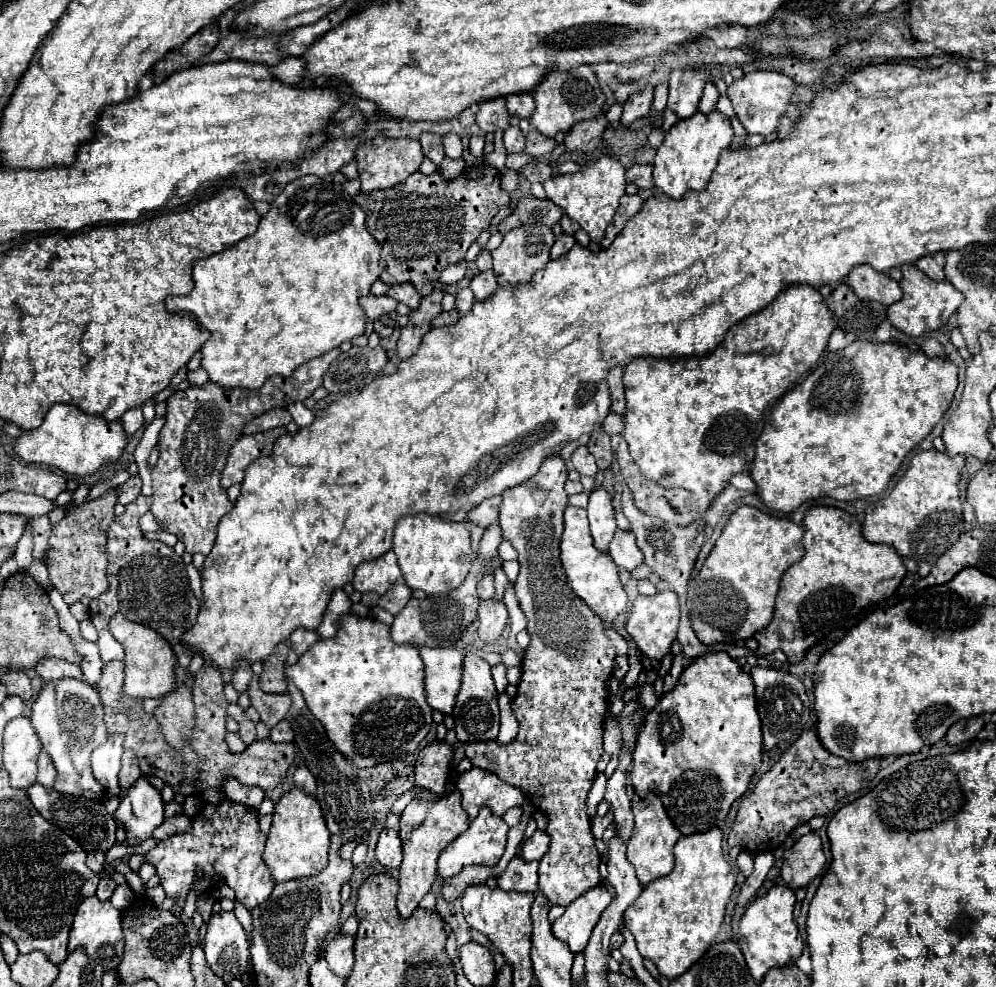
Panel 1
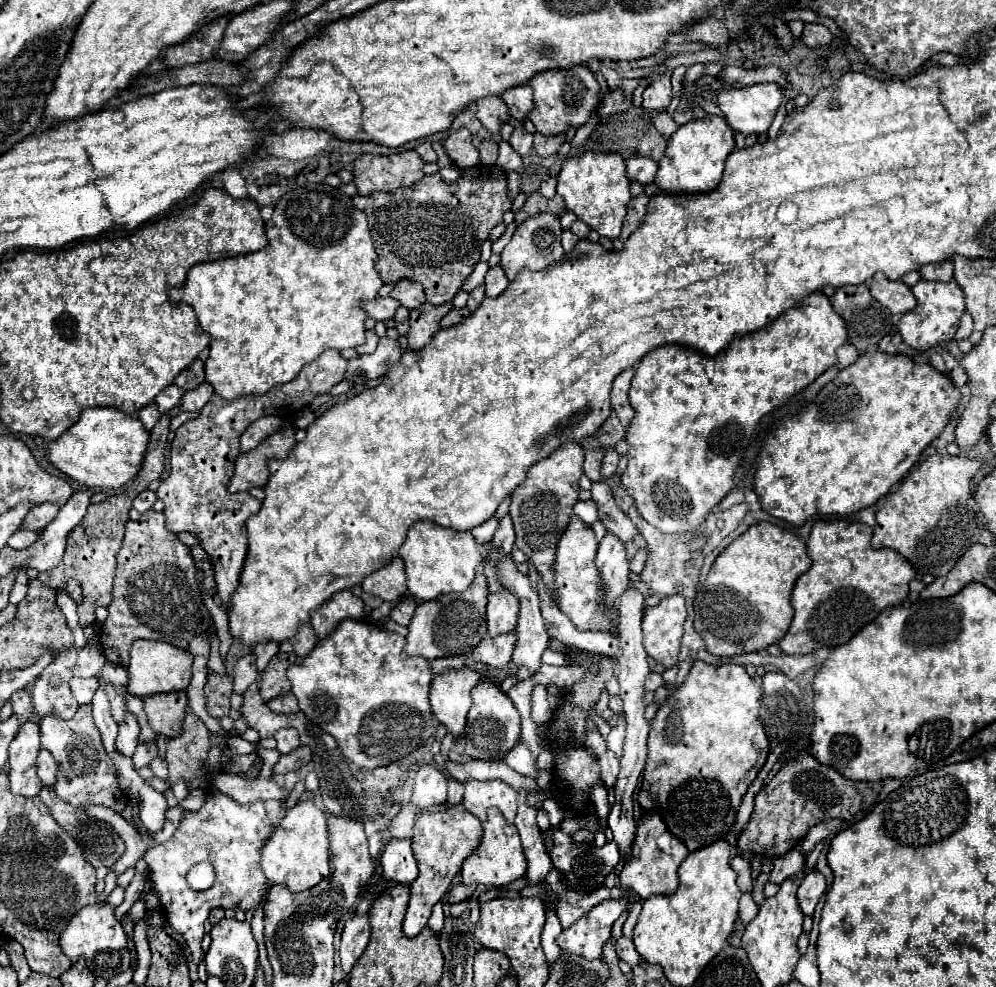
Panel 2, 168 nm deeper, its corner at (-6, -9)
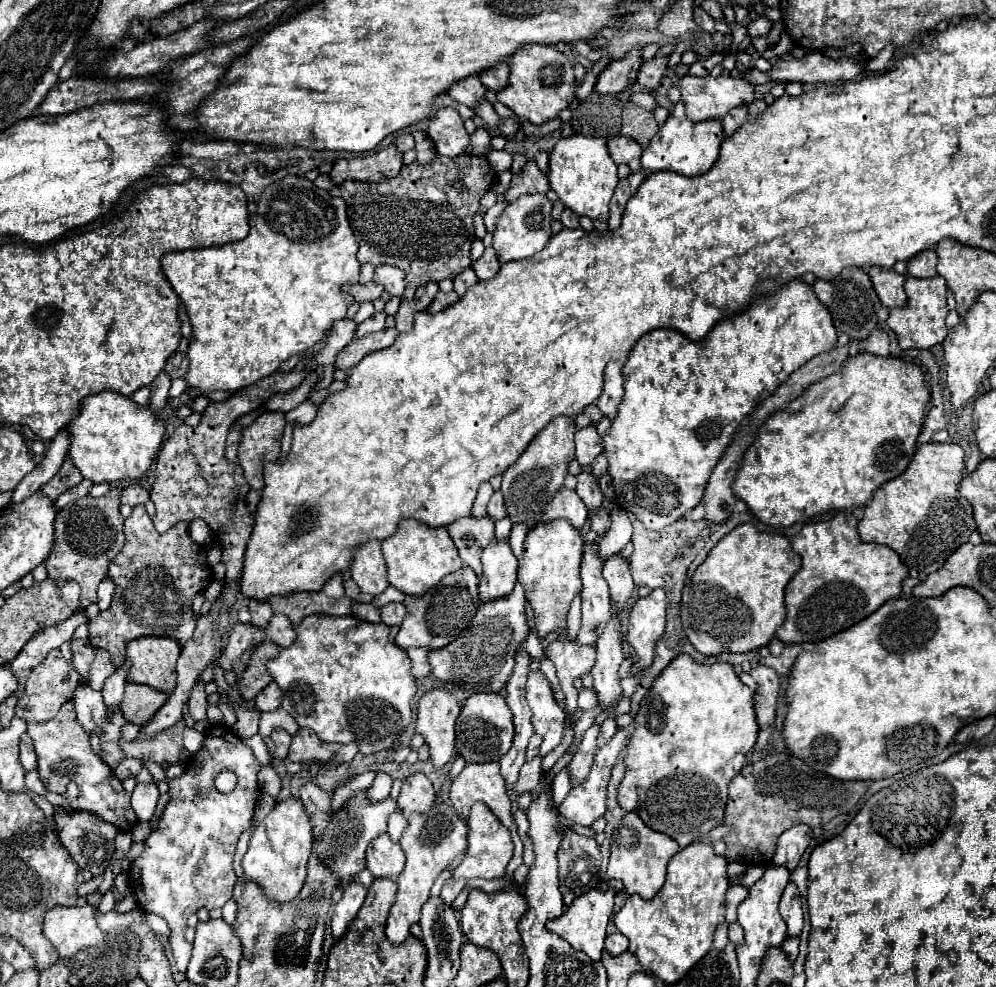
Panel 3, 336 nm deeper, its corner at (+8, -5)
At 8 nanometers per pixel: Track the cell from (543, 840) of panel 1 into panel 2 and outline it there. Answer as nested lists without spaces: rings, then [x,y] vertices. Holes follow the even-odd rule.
[[[555,830],[553,838],[555,838],[555,846],[549,852],[553,864],[561,872],[565,872],[565,878],[571,882],[571,886],[583,888],[585,892],[593,892],[597,888],[601,888],[603,882],[605,882],[605,876],[611,874],[619,864],[621,854],[619,854],[619,848],[617,848],[615,842],[607,842],[605,846],[595,846],[595,842],[577,844],[569,834],[563,834],[561,830]]]

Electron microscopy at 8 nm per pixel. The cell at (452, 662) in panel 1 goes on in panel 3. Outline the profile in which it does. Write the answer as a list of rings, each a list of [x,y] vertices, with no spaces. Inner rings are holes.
[[[433,688],[425,692],[417,704],[417,732],[421,732],[425,736],[425,742],[429,744],[431,760],[435,768],[441,768],[443,764],[447,764],[455,752],[455,720],[459,716],[459,710],[461,708],[457,698],[443,688]]]

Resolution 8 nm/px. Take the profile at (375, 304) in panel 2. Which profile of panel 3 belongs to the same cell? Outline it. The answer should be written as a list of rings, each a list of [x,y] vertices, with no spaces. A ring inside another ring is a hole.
[[[369,282],[365,286],[355,284],[349,288],[349,294],[355,298],[357,304],[363,304],[363,302],[373,302],[373,300],[381,298],[383,288],[381,288],[381,284],[375,284],[375,282]]]

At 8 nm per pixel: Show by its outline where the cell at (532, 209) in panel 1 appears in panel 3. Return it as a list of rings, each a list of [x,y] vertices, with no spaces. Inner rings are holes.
[[[529,160],[521,172],[513,174],[513,180],[511,180],[511,188],[505,192],[505,202],[511,204],[513,200],[517,200],[519,196],[523,194],[533,194],[533,192],[539,192],[539,194],[547,194],[551,190],[549,186],[549,180],[543,172],[539,172],[539,168],[535,166],[533,160]]]

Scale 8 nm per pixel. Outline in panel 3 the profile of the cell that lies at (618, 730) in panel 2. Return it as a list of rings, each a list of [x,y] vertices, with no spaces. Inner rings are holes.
[[[611,618],[605,632],[601,634],[601,640],[597,640],[597,662],[591,670],[595,678],[595,692],[599,698],[599,706],[603,712],[613,710],[621,698],[623,698],[623,688],[621,688],[621,676],[619,676],[619,664],[623,662],[623,650],[621,650],[621,640],[619,640],[619,628],[617,620]]]

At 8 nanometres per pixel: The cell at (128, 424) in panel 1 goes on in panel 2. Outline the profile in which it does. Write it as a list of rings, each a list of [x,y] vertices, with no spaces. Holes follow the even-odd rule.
[[[151,402],[147,408],[141,408],[141,412],[139,412],[137,416],[139,416],[139,420],[145,424],[145,428],[147,428],[147,430],[149,430],[149,428],[153,428],[153,426],[155,426],[155,422],[159,420],[157,404],[155,404],[155,402]]]

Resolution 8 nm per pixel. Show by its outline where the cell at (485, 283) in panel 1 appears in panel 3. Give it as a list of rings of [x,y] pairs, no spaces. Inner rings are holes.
[[[487,248],[483,252],[483,256],[473,264],[473,270],[477,274],[479,280],[489,280],[497,274],[499,270],[499,262],[497,262],[497,256],[495,256],[495,250],[493,248]]]

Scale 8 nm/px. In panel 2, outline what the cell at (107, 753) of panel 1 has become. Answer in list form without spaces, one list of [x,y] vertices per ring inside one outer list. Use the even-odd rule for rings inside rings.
[[[127,712],[127,718],[123,722],[119,722],[119,736],[117,736],[117,748],[119,752],[123,752],[125,756],[133,756],[137,742],[139,742],[139,722],[137,716]]]

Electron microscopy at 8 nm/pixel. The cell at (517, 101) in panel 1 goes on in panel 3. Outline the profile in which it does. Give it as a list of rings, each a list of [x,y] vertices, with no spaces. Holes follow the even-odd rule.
[[[505,62],[505,64],[499,64],[499,68],[485,70],[485,72],[481,72],[479,78],[481,78],[481,82],[485,84],[487,90],[501,92],[509,84],[509,64]]]

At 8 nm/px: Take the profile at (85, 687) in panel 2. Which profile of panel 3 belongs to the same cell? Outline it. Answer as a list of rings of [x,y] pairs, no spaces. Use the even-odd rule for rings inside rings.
[[[81,682],[73,696],[73,704],[75,704],[77,720],[87,732],[97,732],[105,742],[119,740],[119,732],[121,732],[121,726],[125,724],[125,718],[121,716],[121,712],[115,712],[115,714],[107,712],[101,692]]]

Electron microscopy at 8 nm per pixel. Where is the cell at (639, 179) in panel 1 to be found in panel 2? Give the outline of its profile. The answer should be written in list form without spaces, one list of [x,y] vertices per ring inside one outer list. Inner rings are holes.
[[[633,154],[627,160],[627,178],[631,182],[639,182],[639,184],[651,184],[655,180],[655,172],[657,172],[657,162],[649,156],[641,156],[641,154]]]

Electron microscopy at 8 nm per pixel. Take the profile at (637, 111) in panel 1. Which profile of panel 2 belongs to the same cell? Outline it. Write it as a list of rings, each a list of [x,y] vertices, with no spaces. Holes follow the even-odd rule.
[[[661,72],[643,92],[645,110],[663,110],[671,102],[671,72]]]

